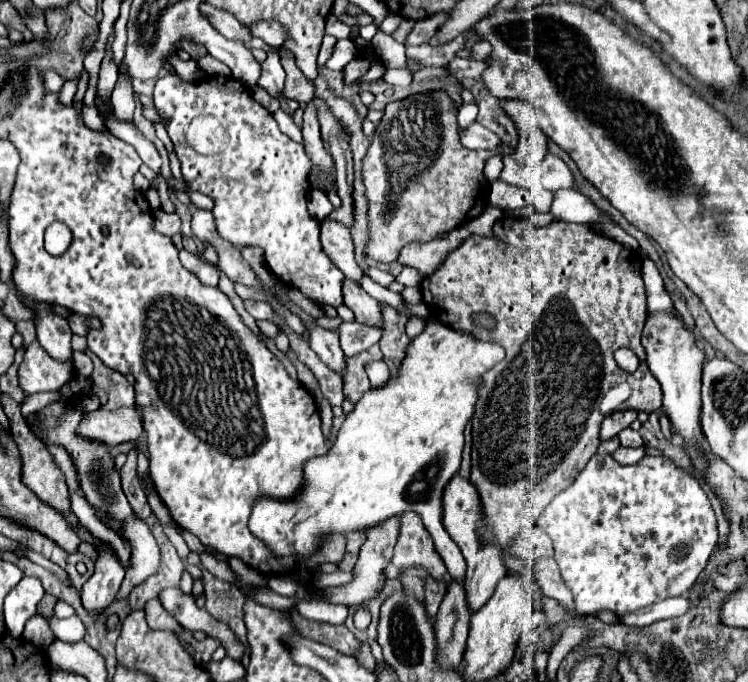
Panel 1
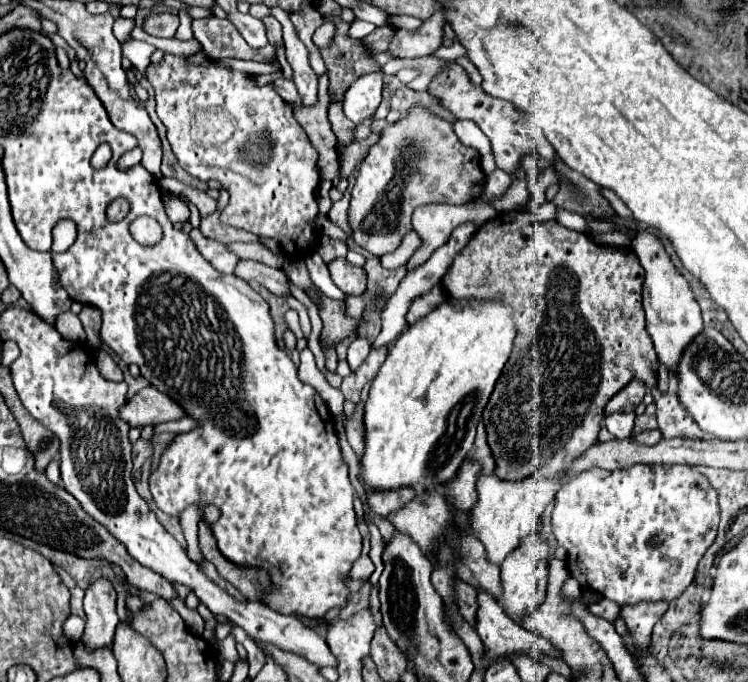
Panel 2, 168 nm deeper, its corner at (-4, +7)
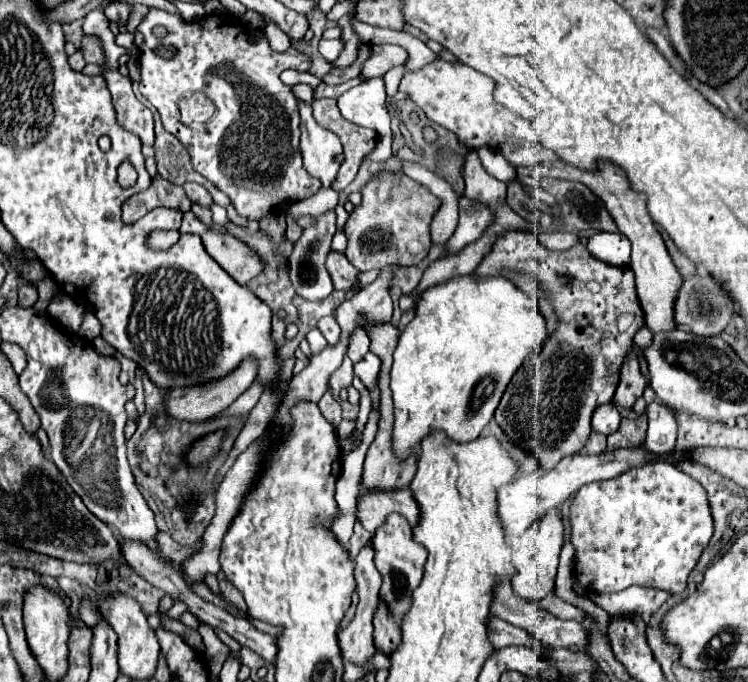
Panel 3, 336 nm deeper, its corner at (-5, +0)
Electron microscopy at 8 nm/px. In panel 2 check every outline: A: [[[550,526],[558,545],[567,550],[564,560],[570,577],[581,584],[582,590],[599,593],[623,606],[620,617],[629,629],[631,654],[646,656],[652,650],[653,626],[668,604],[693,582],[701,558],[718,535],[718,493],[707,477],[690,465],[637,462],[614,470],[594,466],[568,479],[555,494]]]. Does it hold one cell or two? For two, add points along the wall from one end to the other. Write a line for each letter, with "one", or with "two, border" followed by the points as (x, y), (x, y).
A: two, border (668, 603), (664, 600), (657, 602), (642, 601), (626, 604), (623, 607)

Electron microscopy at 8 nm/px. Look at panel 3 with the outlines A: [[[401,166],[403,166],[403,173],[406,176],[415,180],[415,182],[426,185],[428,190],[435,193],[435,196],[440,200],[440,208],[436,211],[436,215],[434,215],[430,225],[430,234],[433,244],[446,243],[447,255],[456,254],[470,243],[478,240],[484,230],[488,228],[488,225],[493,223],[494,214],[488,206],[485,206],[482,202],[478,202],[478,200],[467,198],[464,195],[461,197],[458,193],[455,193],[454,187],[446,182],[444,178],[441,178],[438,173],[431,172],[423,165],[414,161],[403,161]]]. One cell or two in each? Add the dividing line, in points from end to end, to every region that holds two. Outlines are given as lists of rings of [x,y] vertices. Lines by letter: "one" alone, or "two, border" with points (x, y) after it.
A: two, border (460, 196), (458, 201), (458, 221), (446, 242)

